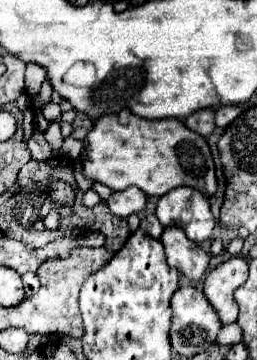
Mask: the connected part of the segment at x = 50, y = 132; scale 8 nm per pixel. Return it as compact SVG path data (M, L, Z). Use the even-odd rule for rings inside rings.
M51 123L51 125L49 125L49 129L45 131L45 139L47 139L47 143L53 147L53 153L55 153L55 155L61 155L61 143L63 143L63 135L61 135L59 125Z

